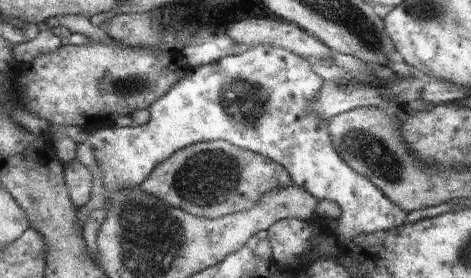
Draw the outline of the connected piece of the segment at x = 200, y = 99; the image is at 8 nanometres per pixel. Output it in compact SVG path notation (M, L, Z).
M270 45L249 47L246 52L224 57L222 60L193 67L164 96L147 109L150 120L146 124L120 127L104 125L90 132L90 162L96 164L103 178L103 186L110 193L139 187L152 169L173 152L185 146L213 140L226 140L238 148L251 150L281 164L298 187L306 189L318 201L335 202L341 210L340 220L332 224L331 232L340 244L353 241L354 235L385 231L406 223L406 212L376 188L370 180L355 173L334 150L327 129L328 121L310 110L314 95L324 82L312 70L312 62L293 52Z

